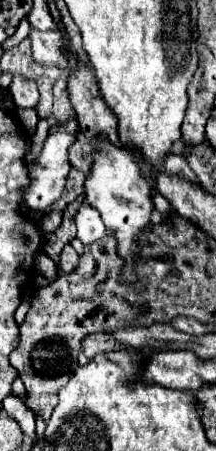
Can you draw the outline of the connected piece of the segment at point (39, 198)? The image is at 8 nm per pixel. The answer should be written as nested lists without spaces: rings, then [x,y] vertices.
[[[69,121],[61,127],[51,125],[49,137],[45,141],[45,147],[41,151],[41,155],[35,159],[35,163],[27,165],[29,167],[29,185],[27,189],[23,189],[23,203],[37,213],[45,213],[47,207],[51,207],[51,203],[55,203],[65,187],[65,179],[69,175],[69,159],[67,159],[67,149],[71,147],[71,143],[75,141],[75,131],[77,131],[77,121]]]

